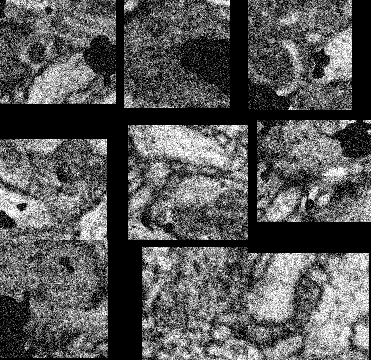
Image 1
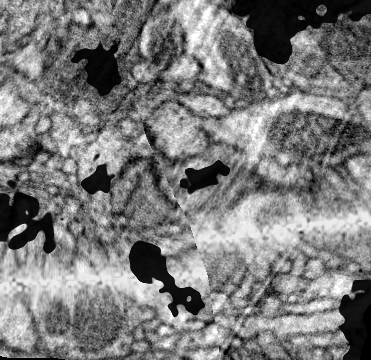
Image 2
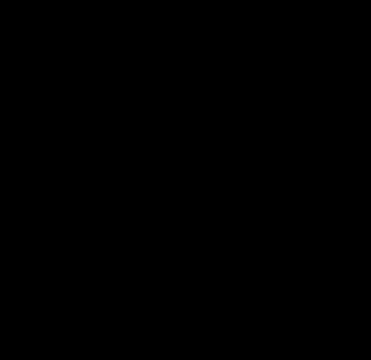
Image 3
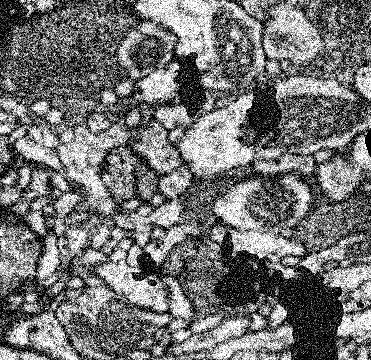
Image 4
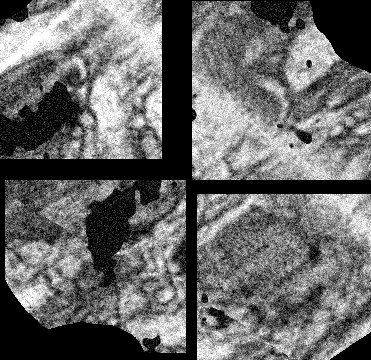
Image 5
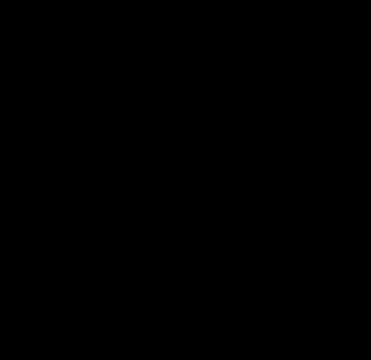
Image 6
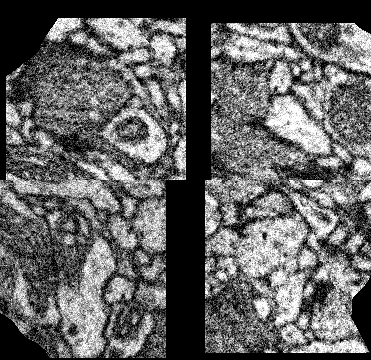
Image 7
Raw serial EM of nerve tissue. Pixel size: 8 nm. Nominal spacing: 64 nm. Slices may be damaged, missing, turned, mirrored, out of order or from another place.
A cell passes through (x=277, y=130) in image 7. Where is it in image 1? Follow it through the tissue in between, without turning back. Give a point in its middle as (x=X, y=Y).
(x=158, y=137)

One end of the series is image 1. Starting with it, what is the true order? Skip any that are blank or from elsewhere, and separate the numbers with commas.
1, 5, 4, 2, 7

